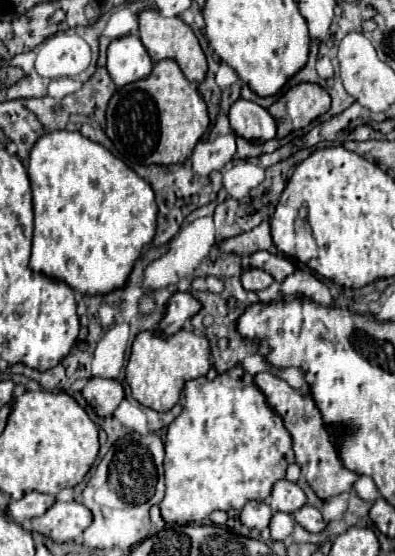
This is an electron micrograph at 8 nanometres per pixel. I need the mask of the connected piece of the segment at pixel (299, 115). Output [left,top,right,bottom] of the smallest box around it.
[268,82,330,138]

